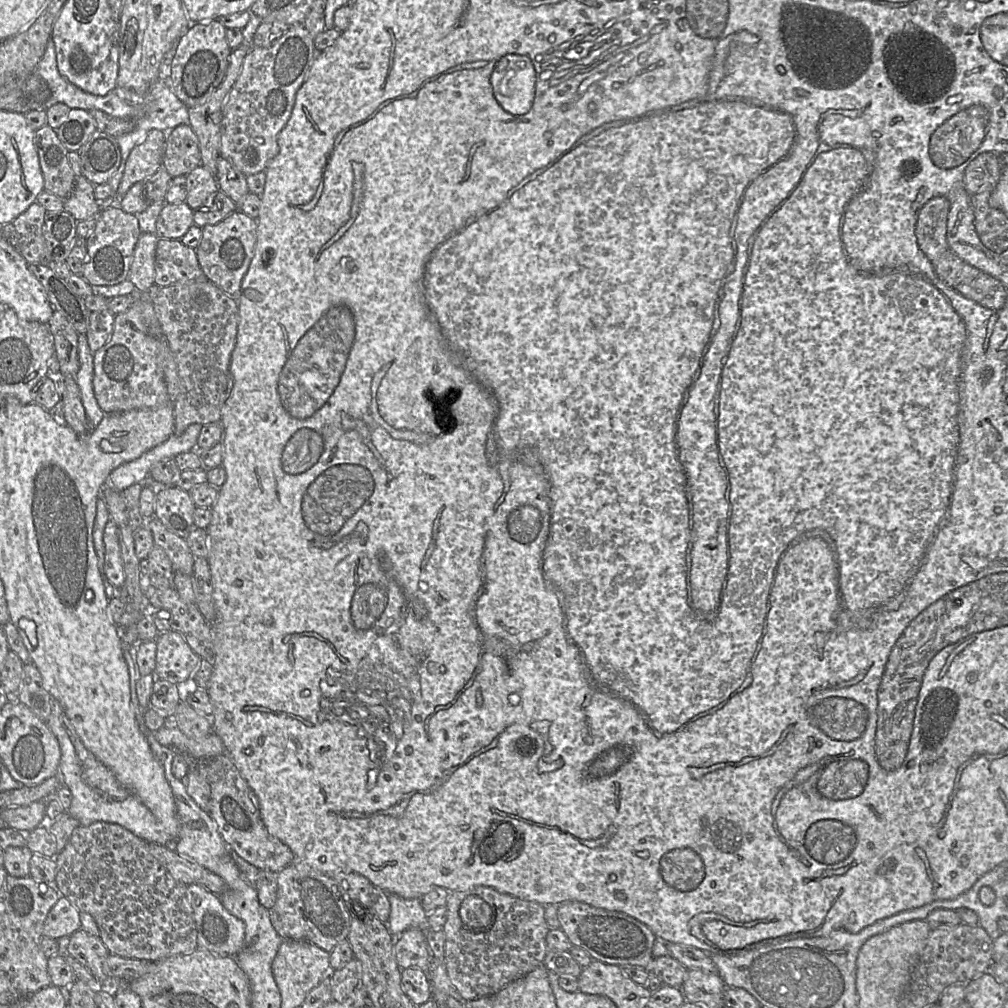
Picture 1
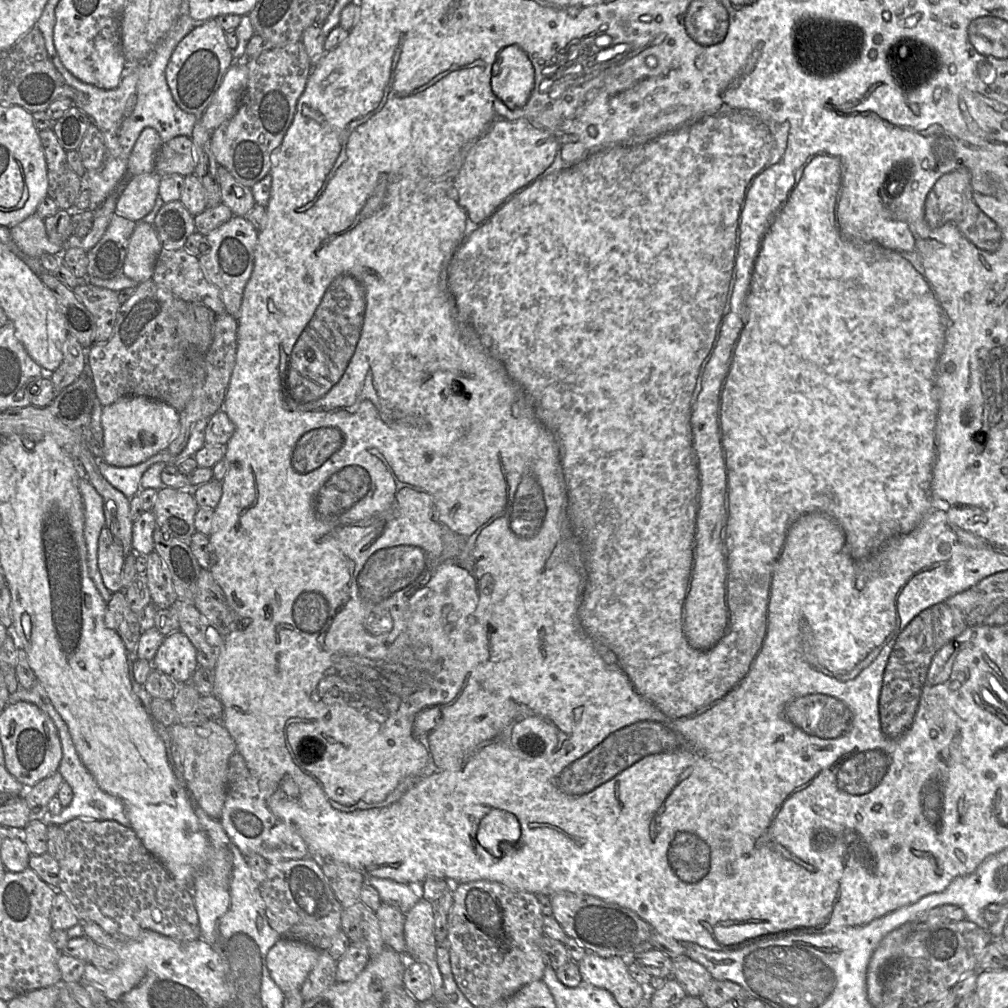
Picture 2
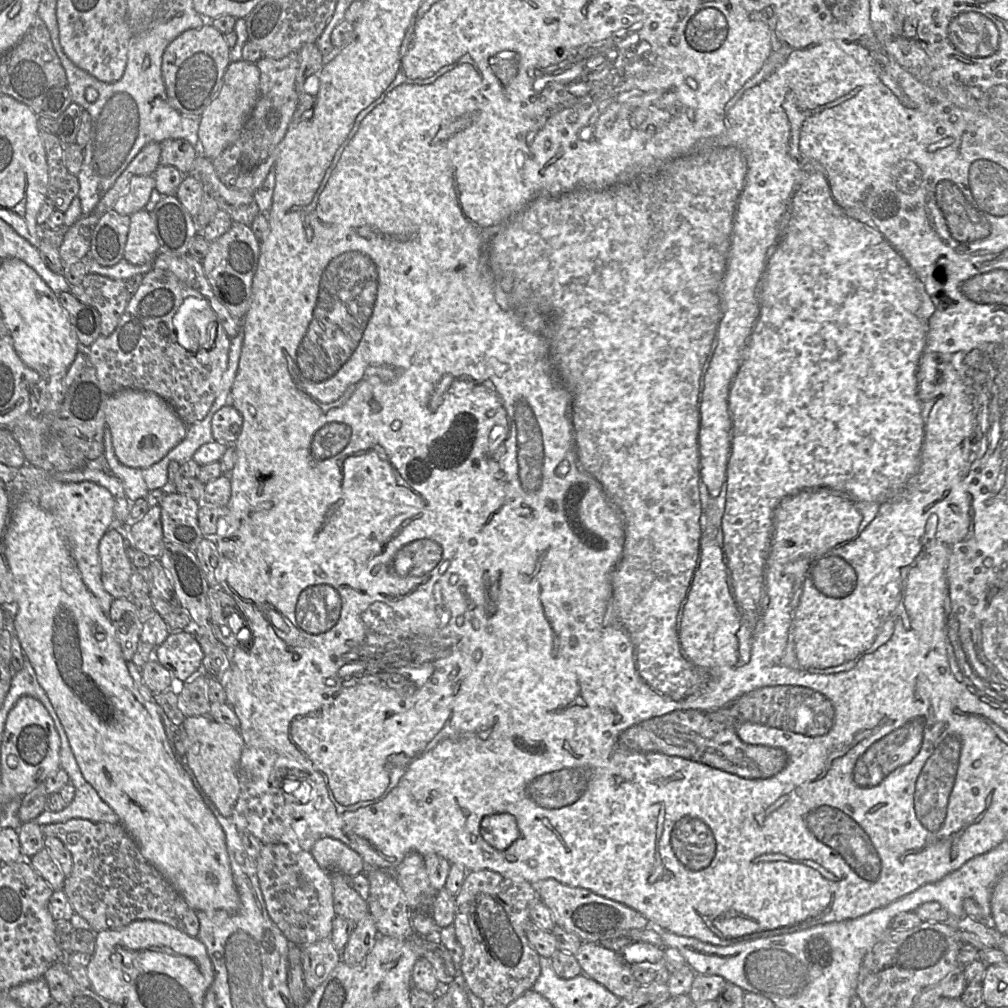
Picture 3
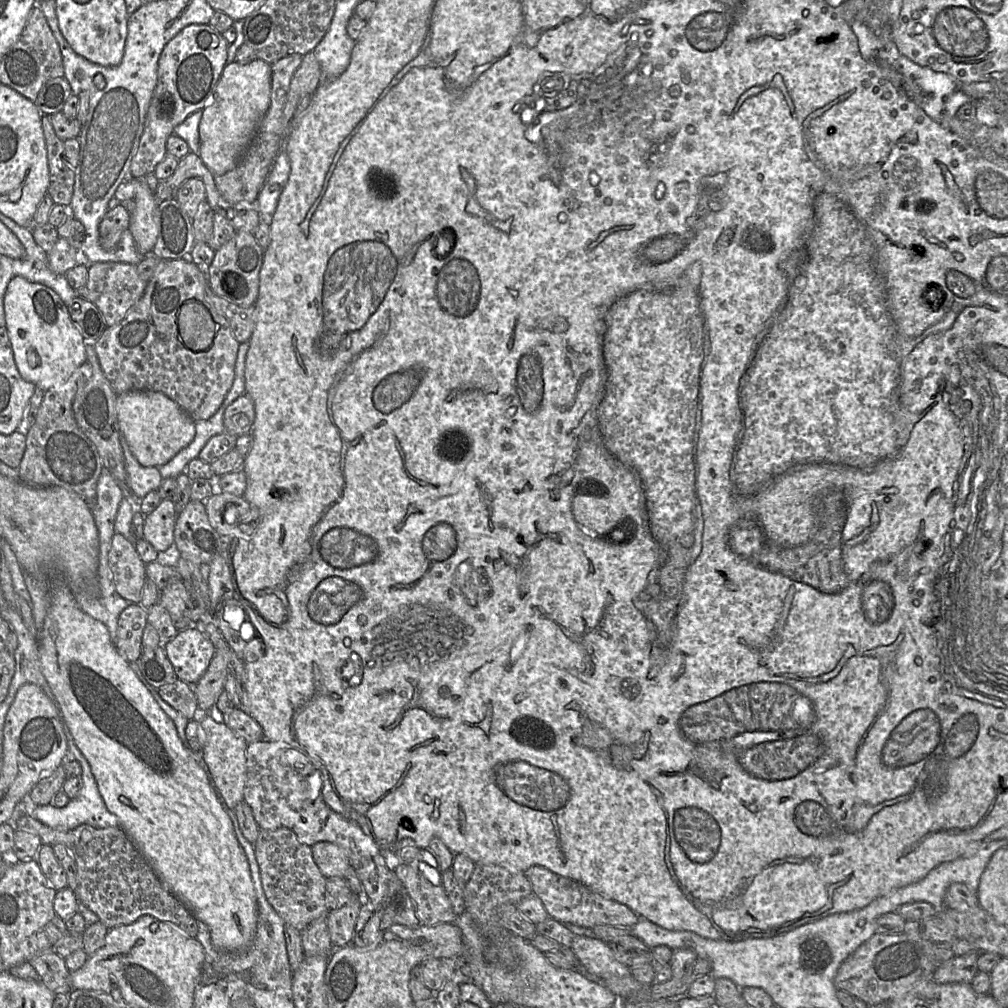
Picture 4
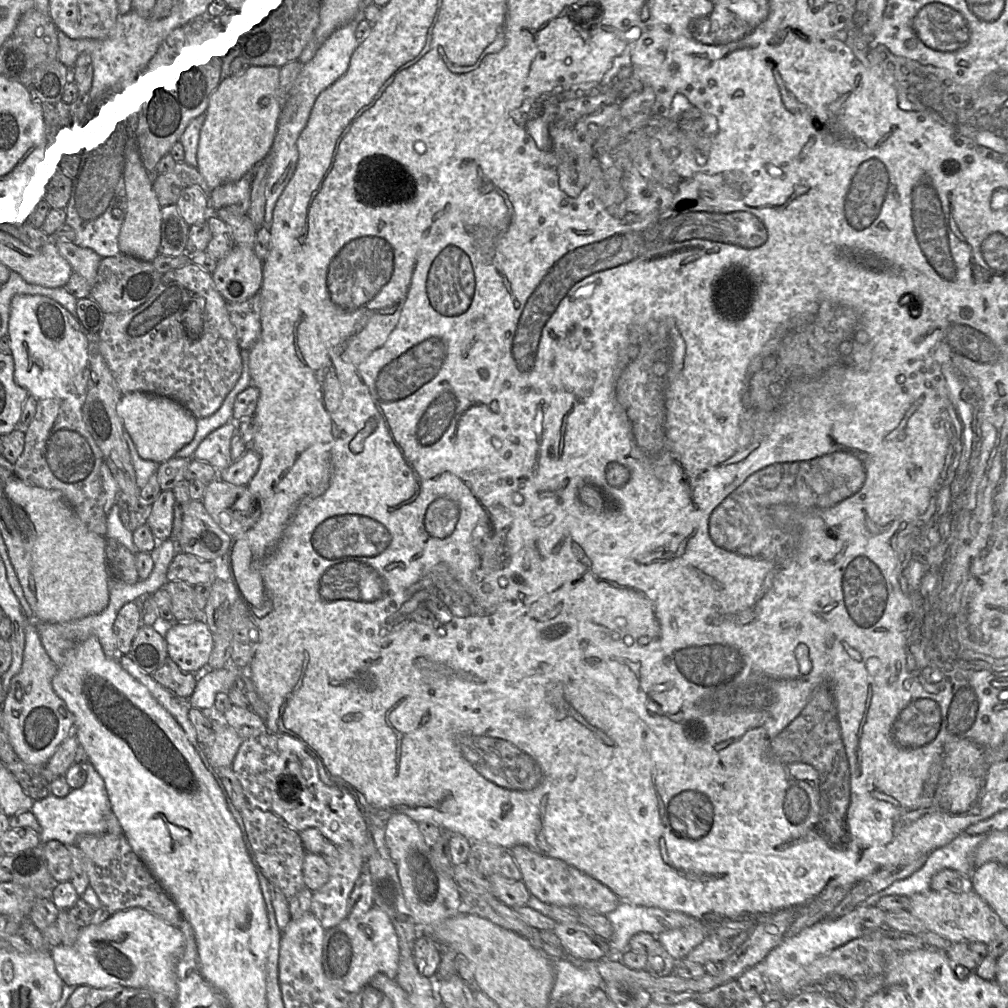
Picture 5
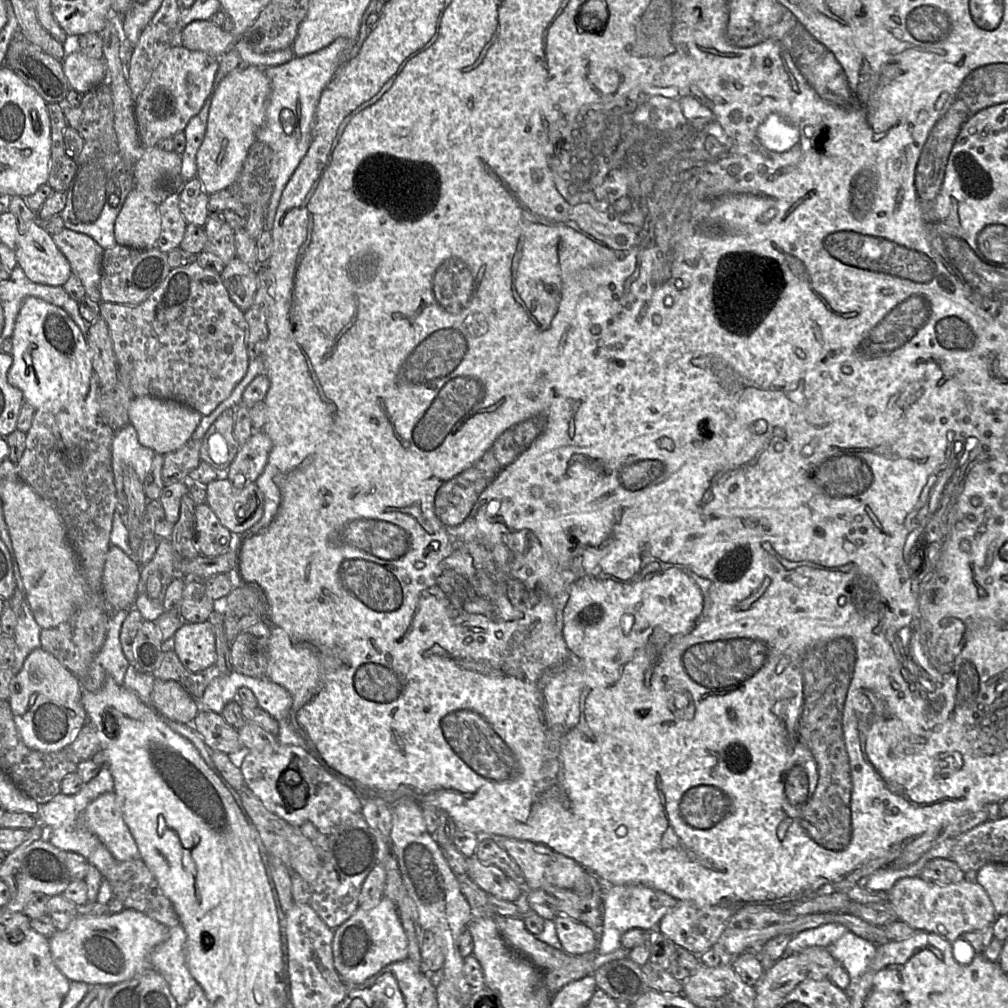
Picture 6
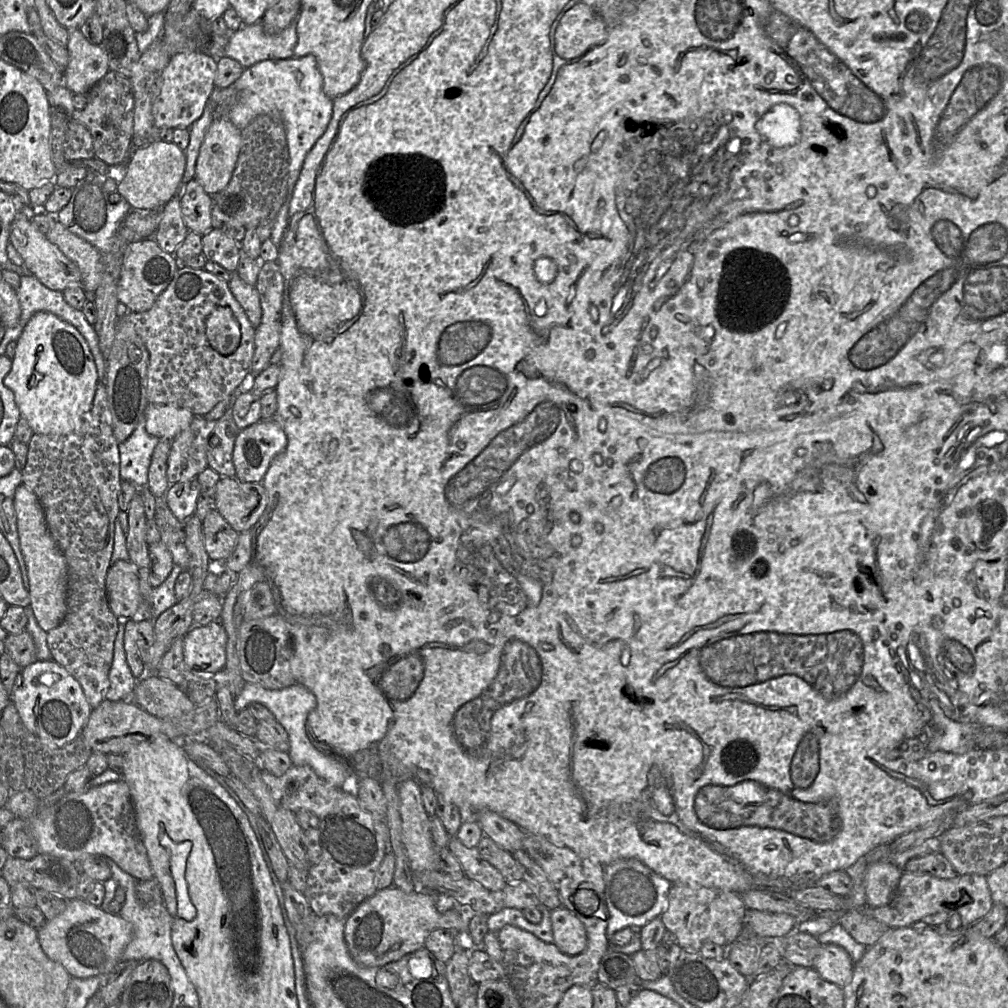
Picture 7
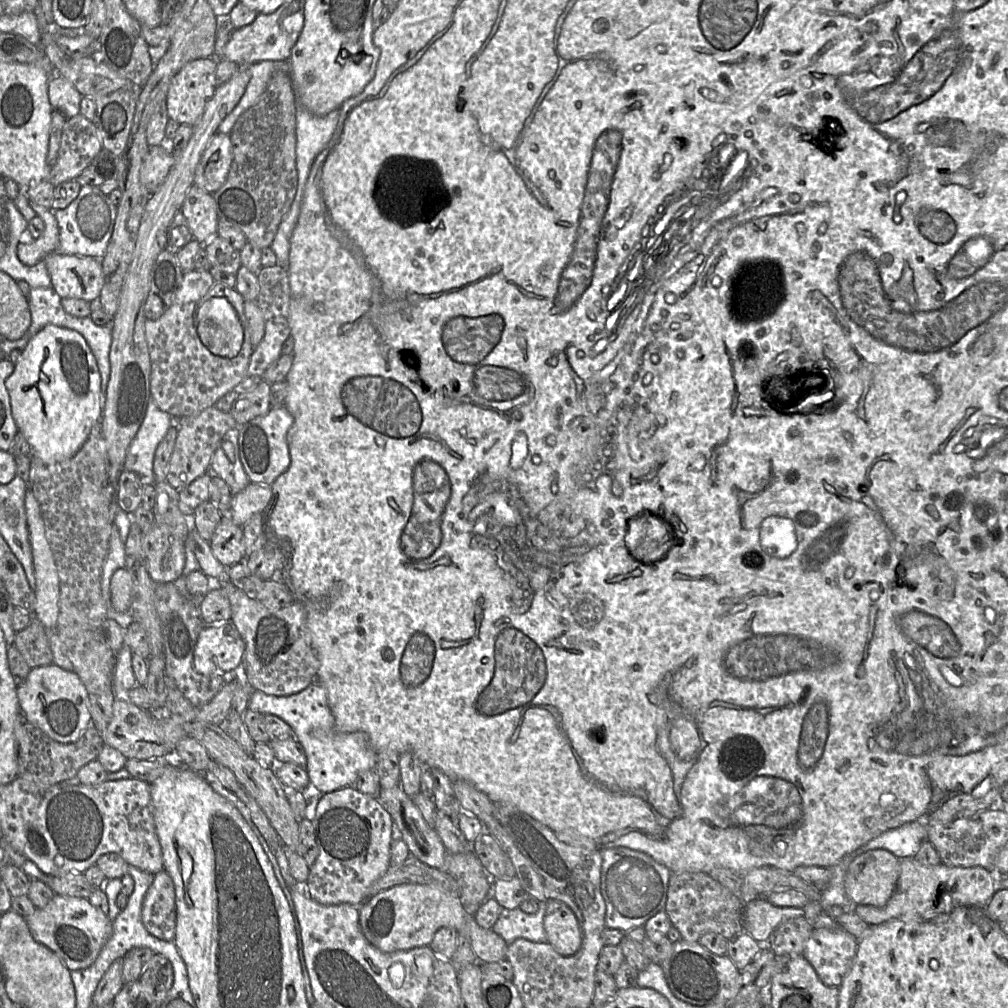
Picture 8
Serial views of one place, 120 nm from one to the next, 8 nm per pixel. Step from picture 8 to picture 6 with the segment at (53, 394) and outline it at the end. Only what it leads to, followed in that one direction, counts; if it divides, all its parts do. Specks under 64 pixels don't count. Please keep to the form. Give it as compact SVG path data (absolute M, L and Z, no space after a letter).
M27 297L11 338L13 362L7 380L22 391L25 402L35 410L71 411L77 402L88 396L93 371L91 349L85 335L65 310L42 299Z

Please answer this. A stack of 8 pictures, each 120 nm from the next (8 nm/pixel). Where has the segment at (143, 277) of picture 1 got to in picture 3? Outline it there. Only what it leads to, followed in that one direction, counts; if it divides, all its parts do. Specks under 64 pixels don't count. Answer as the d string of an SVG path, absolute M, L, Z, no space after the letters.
M142 209L133 213L123 259L134 265L143 265L153 263L158 253L159 242L151 212Z

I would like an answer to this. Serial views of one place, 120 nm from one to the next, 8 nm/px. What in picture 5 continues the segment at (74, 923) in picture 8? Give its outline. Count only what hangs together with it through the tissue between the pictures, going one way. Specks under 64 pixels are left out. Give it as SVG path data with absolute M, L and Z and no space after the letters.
M139 907L112 914L101 924L81 928L73 946L51 947L55 969L68 986L93 988L124 986L164 995L172 1004L178 995L176 966L184 952L183 933Z

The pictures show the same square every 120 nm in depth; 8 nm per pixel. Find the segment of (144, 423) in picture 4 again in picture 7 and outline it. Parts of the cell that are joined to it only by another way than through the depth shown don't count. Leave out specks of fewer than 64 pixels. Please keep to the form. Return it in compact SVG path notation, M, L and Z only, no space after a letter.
M149 403L144 419L148 434L173 440L192 422L195 415L186 408Z

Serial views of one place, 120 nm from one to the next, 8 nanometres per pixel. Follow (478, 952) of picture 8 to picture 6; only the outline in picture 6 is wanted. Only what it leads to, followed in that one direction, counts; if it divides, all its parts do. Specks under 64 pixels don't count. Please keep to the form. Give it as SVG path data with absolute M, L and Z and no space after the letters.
M382 896L373 908L358 908L334 930L332 941L334 967L339 976L350 984L360 985L390 963L408 955L408 939L403 929L397 905Z

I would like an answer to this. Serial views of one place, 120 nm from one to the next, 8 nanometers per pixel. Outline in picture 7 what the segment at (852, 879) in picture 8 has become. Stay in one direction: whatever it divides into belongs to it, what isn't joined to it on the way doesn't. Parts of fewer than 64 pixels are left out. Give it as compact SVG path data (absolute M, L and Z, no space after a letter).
M887 860L871 864L864 876L867 907L887 905L897 889L903 872L904 870Z

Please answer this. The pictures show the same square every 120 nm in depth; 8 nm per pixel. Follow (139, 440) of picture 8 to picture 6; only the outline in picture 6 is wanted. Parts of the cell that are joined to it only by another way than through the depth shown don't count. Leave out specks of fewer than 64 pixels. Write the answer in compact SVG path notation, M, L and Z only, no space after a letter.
M126 424L115 432L112 442L112 455L117 473L131 467L143 484L151 467L155 452L139 443L136 429Z

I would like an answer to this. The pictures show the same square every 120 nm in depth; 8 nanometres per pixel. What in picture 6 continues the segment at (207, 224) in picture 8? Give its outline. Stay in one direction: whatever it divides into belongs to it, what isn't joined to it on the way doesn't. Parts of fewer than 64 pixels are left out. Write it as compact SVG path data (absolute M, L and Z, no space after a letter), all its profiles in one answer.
M197 177L185 183L180 192L179 208L187 223L205 225L208 218L208 198L209 195Z

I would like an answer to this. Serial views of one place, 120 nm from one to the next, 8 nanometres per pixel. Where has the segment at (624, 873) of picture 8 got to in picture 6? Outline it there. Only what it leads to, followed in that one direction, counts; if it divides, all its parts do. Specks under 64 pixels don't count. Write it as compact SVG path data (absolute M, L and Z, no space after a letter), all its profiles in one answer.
M604 885L603 931L598 944L598 955L606 955L622 947L621 936L632 928L654 931L660 920L675 905L671 895L644 885Z

